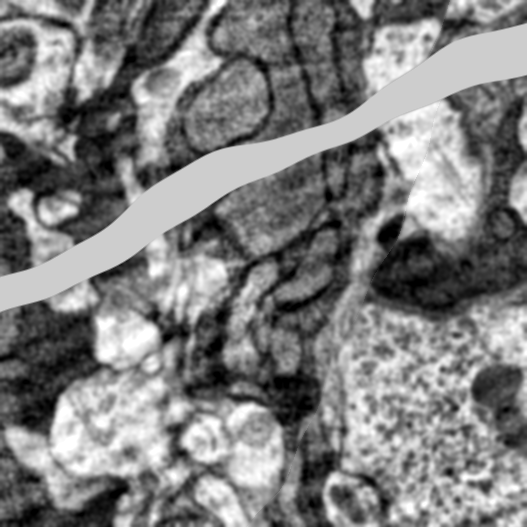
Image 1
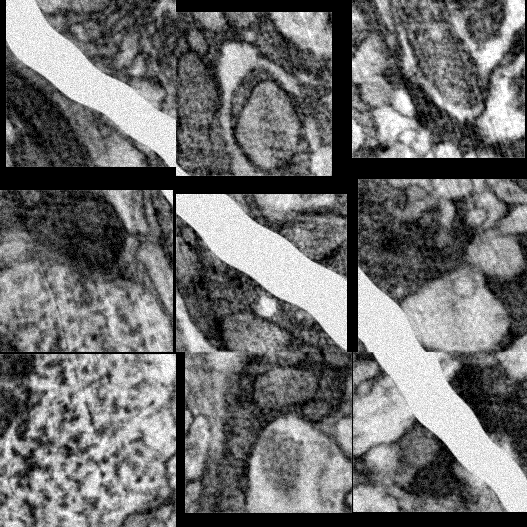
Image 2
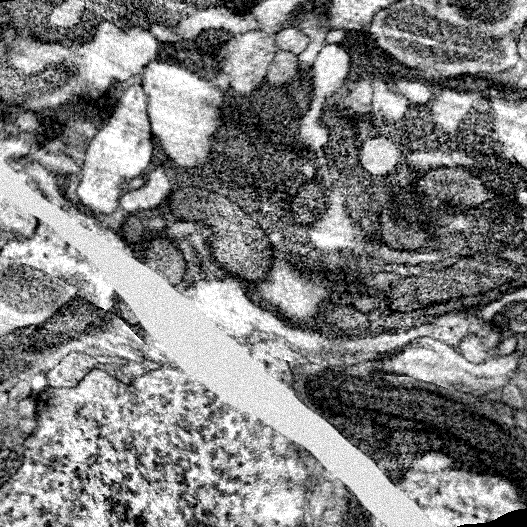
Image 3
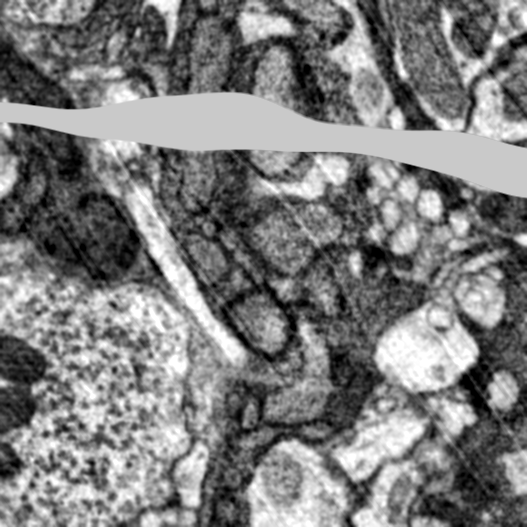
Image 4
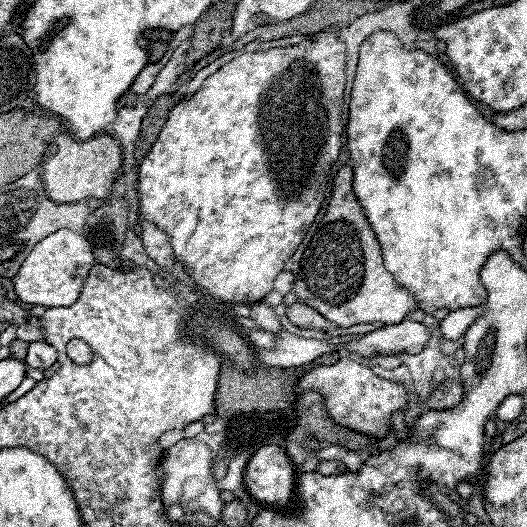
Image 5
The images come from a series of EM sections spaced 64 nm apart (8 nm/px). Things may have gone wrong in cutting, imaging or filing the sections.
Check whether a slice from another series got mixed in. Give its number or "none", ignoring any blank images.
5

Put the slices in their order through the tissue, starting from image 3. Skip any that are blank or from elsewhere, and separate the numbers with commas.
3, 2, 4, 1

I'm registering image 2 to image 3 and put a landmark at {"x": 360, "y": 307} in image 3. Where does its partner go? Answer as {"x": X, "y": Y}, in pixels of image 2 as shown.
{"x": 184, "y": 235}

